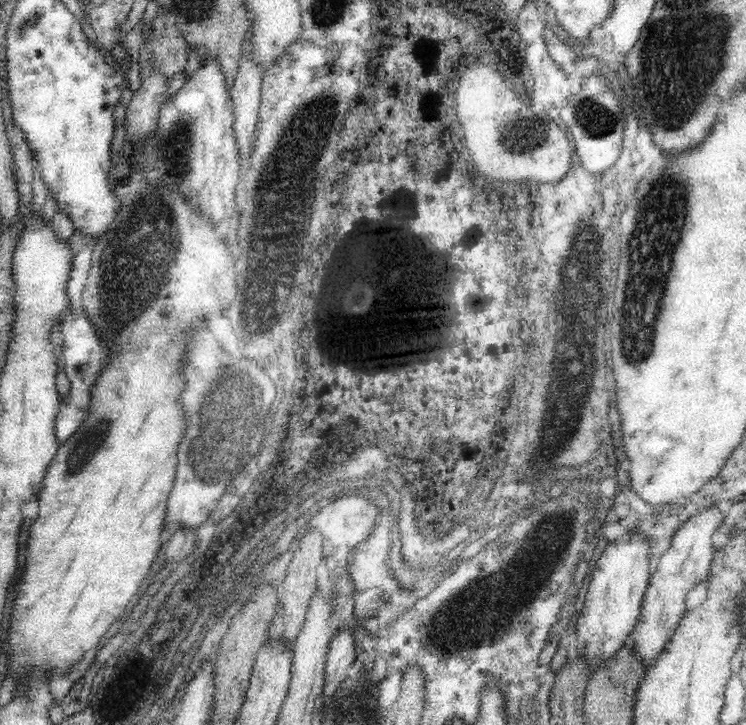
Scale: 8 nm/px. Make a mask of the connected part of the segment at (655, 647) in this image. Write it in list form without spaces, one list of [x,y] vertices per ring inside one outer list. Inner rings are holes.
[[[716,504],[700,514],[692,514],[681,522],[680,528],[673,533],[671,546],[664,551],[655,574],[651,575],[649,584],[643,596],[643,604],[638,623],[631,632],[629,642],[634,645],[643,665],[648,667],[660,656],[661,649],[672,638],[672,632],[676,630],[682,616],[685,614],[688,592],[708,577],[715,545],[712,542],[714,530],[720,527],[724,515]]]

